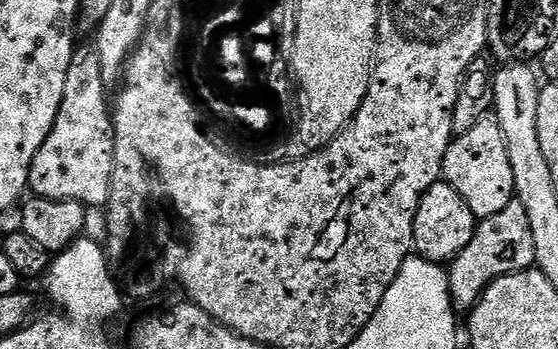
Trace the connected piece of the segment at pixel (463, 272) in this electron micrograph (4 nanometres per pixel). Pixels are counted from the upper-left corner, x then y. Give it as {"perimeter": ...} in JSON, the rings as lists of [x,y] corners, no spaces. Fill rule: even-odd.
{"perimeter":[[[513,199],[506,210],[485,216],[477,223],[474,238],[459,254],[453,256],[447,265],[449,296],[452,307],[460,314],[471,313],[480,301],[480,295],[498,278],[511,272],[531,269],[536,262],[534,254],[534,234],[530,234],[530,218],[526,218],[526,206]],[[464,312],[464,313],[463,313]]]}

